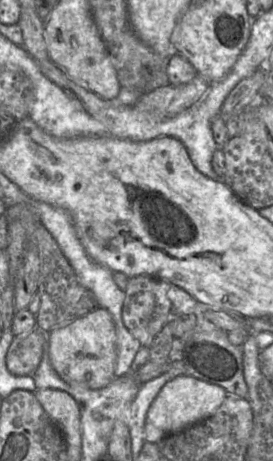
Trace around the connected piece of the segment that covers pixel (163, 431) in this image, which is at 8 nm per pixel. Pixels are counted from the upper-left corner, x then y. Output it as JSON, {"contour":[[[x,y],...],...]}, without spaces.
{"contour":[[[178,376],[160,390],[146,416],[145,441],[158,442],[211,416],[221,406],[228,393],[220,386],[192,376]]]}

